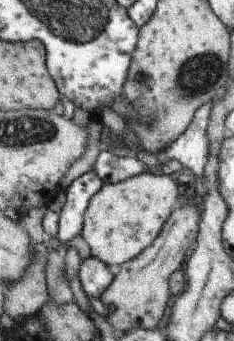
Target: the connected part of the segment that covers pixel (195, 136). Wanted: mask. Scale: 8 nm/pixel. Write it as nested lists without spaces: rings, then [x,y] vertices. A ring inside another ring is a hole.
[[[208,101],[200,106],[188,128],[174,139],[168,149],[156,153],[162,162],[168,159],[178,160],[184,168],[191,170],[197,180],[196,192],[202,198],[206,190],[201,174],[204,172],[209,157],[207,128],[214,101]]]

